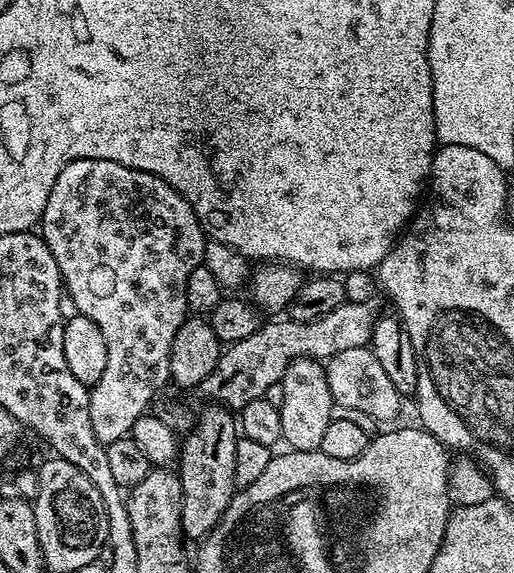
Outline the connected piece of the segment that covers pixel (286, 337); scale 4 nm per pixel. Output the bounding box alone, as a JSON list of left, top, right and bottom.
[199,298,381,410]

